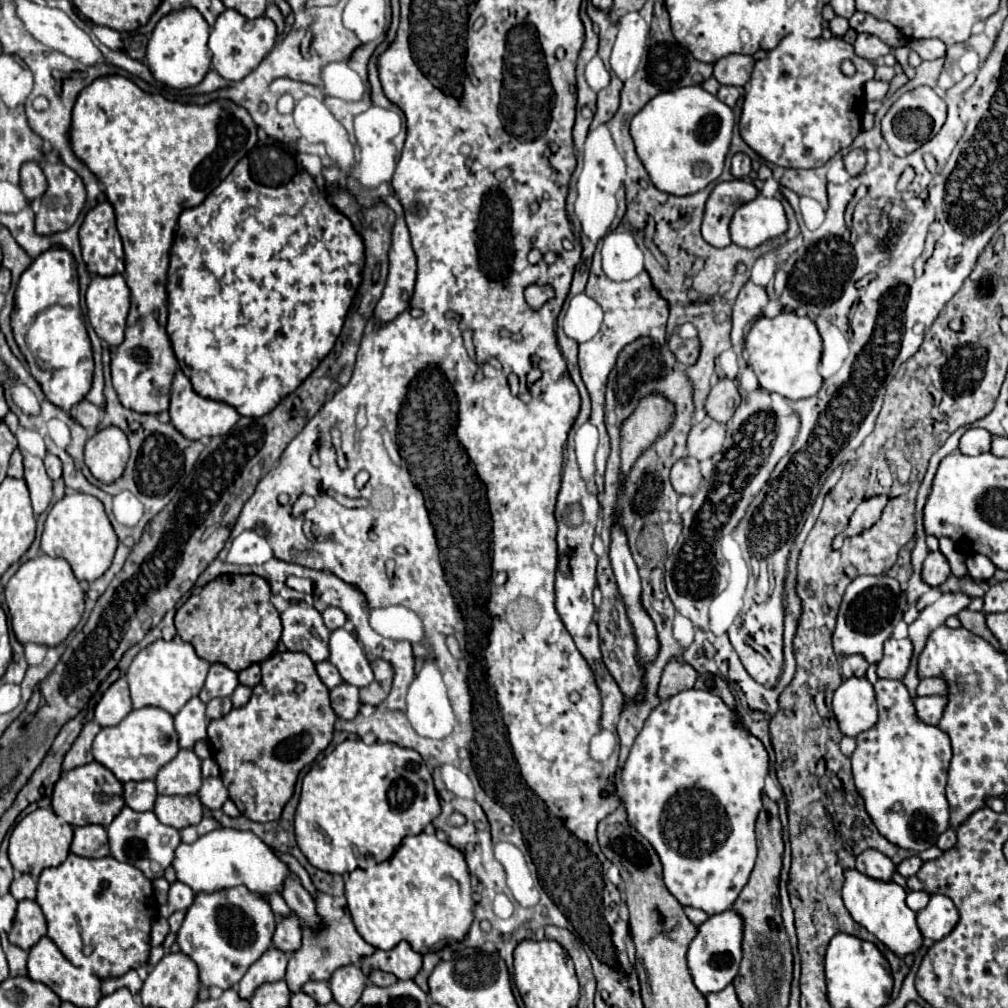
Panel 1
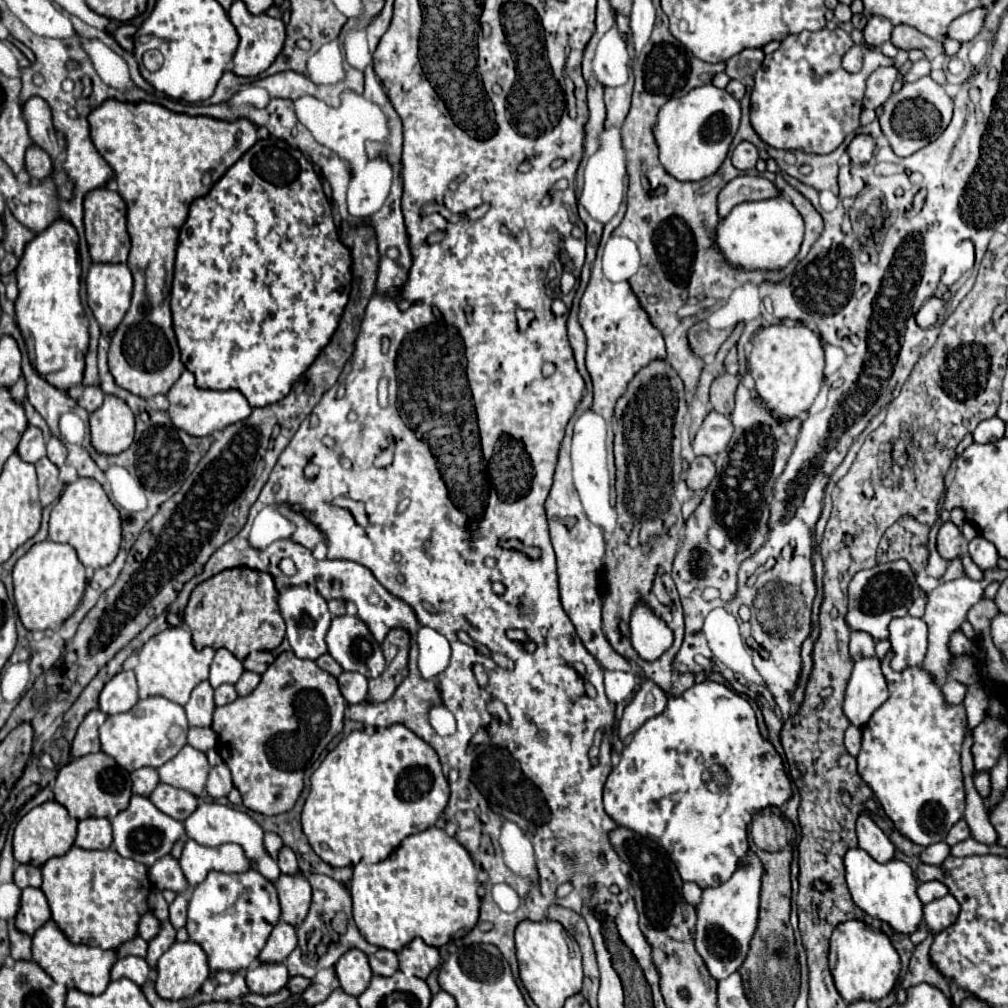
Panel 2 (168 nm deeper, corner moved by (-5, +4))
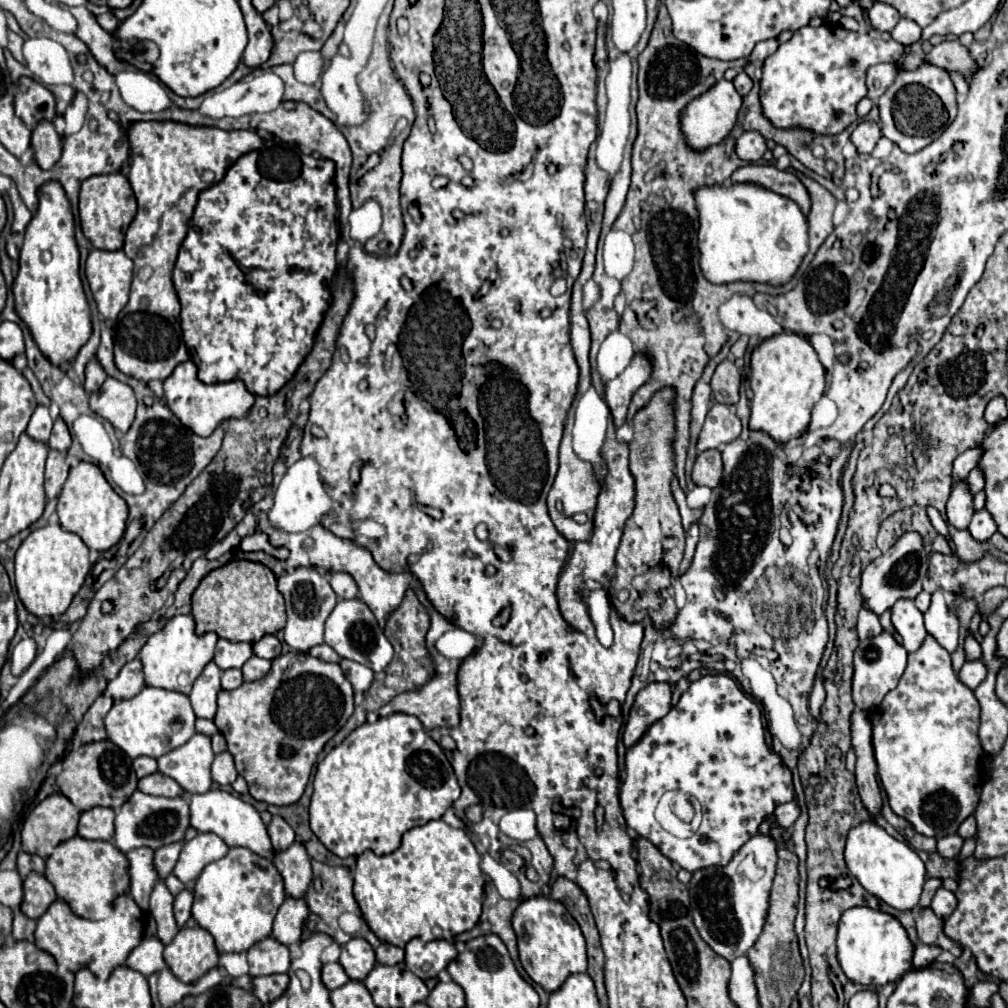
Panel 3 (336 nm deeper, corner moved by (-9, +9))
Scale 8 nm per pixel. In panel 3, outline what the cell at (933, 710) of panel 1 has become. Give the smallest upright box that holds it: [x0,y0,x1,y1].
[958,660,986,690]

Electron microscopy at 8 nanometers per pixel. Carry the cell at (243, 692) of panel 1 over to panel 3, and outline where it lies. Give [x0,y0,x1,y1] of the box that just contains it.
[242,656,270,682]

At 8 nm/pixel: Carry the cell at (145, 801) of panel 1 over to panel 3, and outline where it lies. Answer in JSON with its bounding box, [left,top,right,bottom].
[134,756,158,778]

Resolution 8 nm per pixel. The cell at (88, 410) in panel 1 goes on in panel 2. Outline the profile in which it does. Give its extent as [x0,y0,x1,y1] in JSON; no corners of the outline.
[78,385,104,413]

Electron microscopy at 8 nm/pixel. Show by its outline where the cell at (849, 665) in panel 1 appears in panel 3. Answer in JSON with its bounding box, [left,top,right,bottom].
[858,606,882,640]

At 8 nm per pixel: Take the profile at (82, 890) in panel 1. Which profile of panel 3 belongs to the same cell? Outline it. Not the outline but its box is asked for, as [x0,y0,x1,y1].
[44,836,128,918]

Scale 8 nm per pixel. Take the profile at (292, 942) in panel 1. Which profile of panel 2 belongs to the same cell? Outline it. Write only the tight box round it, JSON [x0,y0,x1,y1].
[276,871,310,927]

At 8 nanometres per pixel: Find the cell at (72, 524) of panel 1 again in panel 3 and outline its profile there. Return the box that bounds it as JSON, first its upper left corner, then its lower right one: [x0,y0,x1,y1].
[58,462,128,552]

